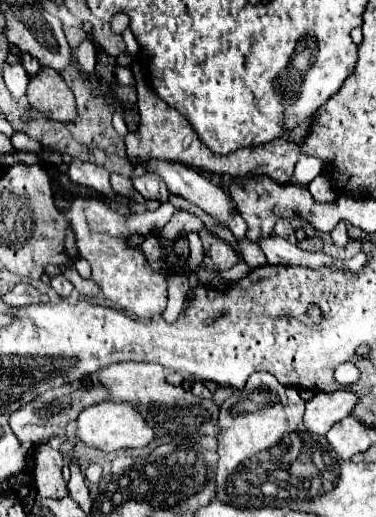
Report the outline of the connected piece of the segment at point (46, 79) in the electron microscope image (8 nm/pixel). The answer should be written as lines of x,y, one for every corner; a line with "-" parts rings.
40,69
40,73
30,79
26,97
36,111
54,121
72,123
78,115
74,93
62,81
58,71

